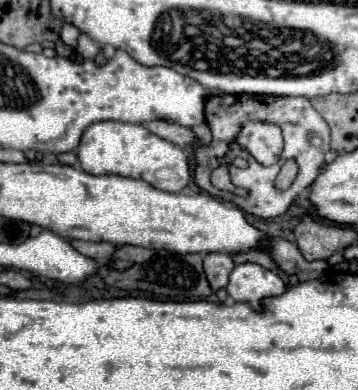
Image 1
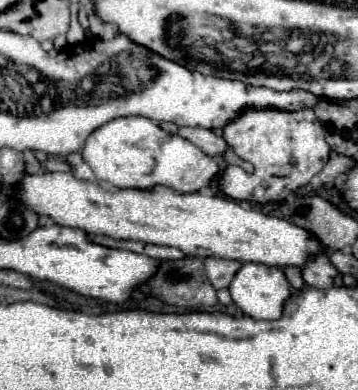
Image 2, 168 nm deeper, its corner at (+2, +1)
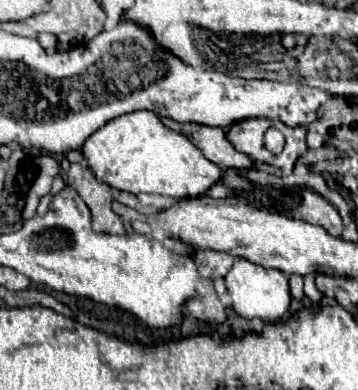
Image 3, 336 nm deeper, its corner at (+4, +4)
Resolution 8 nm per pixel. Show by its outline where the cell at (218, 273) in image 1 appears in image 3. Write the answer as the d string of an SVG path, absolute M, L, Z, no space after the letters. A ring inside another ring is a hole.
M198 250L194 254L194 260L196 260L196 266L198 266L198 272L204 276L204 278L220 278L224 276L232 264L234 264L234 256L226 254L226 252L206 252L206 250Z

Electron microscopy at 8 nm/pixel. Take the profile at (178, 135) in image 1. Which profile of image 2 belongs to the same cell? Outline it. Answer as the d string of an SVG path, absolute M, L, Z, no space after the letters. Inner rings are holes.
M180 127L176 135L182 135L184 139L192 141L198 149L202 149L206 155L220 155L224 153L224 139L216 137L210 129L202 127Z

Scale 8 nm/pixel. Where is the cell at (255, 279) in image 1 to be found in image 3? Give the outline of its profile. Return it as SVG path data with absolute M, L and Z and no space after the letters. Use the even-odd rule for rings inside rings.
M248 264L248 274L238 286L230 292L232 308L244 318L278 322L290 308L288 276L280 270Z

